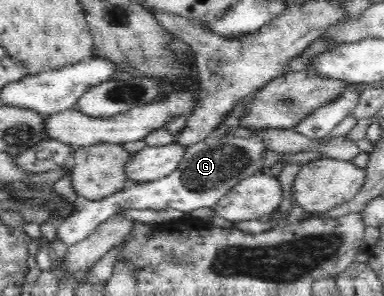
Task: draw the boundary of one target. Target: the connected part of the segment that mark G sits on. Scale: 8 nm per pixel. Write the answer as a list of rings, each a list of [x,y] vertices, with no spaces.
[[[213,132],[203,142],[186,148],[184,158],[172,174],[149,183],[128,184],[124,189],[100,198],[99,201],[82,199],[80,208],[56,226],[56,240],[62,240],[68,245],[80,242],[88,238],[98,224],[106,222],[108,218],[122,210],[174,208],[189,214],[196,208],[214,208],[215,204],[218,204],[218,201],[240,180],[262,172],[262,156],[266,152],[268,152],[266,142],[260,138],[236,138],[236,136],[221,138]]]

